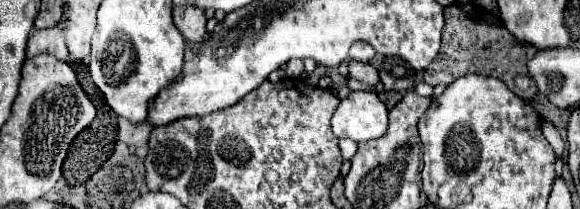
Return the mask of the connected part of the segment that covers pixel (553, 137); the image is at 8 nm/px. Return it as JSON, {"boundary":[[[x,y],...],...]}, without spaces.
{"boundary":[[[544,120],[544,124],[542,124],[542,132],[544,132],[546,140],[550,142],[554,154],[556,154],[558,158],[562,158],[562,156],[564,156],[564,140],[562,140],[562,136],[558,134],[558,130],[554,128],[554,124],[550,124],[550,122]]]}

